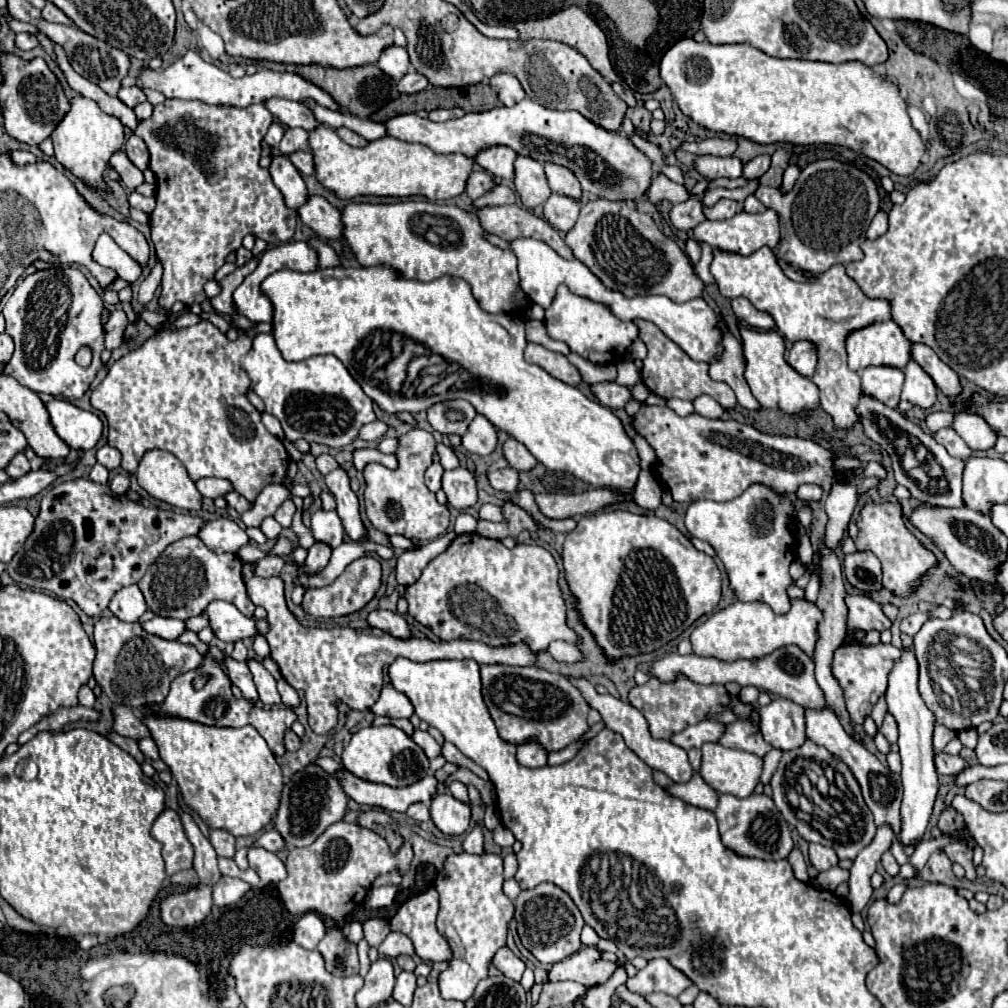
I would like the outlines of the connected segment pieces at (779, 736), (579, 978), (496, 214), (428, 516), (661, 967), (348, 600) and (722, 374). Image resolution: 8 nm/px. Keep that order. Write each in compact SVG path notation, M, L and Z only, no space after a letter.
M775 698L769 706L759 708L759 718L761 718L761 734L765 742L769 742L773 748L795 750L805 742L805 710L799 704L787 698Z
M595 946L581 948L573 956L553 964L548 973L551 982L559 980L575 980L585 986L597 986L607 982L607 978L615 972L615 962L605 962L599 958L599 950Z
M517 204L507 206L483 206L479 212L479 222L485 232L497 234L503 240L515 238L535 238L547 242L563 258L573 258L573 252L563 242L561 234L543 218L537 218L531 210L519 208Z
M413 428L411 432L398 438L399 461L397 470L389 470L383 464L367 464L363 468L363 476L367 482L365 488L365 510L371 524L383 534L399 534L409 540L429 542L435 536L443 534L449 526L449 508L439 504L435 494L425 488L424 474L431 464L431 456L435 452L435 438L421 428Z
M665 958L649 960L649 964L637 972L637 976L627 978L625 986L631 992L637 992L641 996L651 992L663 992L669 996L679 996L685 988L689 988L693 982L677 968L669 964Z
M363 556L353 560L341 576L335 578L335 582L331 582L329 586L323 588L315 588L315 590L305 590L303 596L303 610L311 616L317 618L335 618L335 616L347 616L351 612L361 610L365 604L371 602L371 598L377 594L381 586L381 564L379 560L371 558L371 556Z
M727 332L725 338L723 338L723 348L725 348L723 356L717 362L709 364L709 376L717 382L729 384L743 408L761 410L761 404L753 398L753 394L747 386L747 380L743 376L745 358L743 358L743 352L741 352L741 342Z

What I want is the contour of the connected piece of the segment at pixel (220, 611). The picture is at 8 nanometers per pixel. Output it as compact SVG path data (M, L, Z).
M215 600L205 610L205 616L211 620L211 628L217 638L225 642L237 642L243 638L255 638L259 634L253 618L243 616L233 604Z

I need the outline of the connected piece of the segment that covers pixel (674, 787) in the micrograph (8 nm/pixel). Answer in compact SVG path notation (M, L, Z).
M699 772L693 774L691 782L687 784L671 784L665 788L671 796L677 796L697 808L715 810L717 808L717 792L705 784L705 780L699 776Z

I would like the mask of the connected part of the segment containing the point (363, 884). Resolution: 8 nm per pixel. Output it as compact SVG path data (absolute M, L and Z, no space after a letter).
M337 822L337 824L331 824L311 846L293 848L289 852L289 858L285 862L289 876L285 880L281 880L277 888L279 888L283 904L287 906L287 910L291 914L319 912L323 916L329 916L329 918L341 922L341 920L345 920L345 916L349 916L357 906L361 906L365 902L365 898L371 890L371 884L377 876L389 874L393 870L397 870L401 876L405 876L411 866L411 860L413 860L411 844L409 844L409 852L391 852L387 840L381 838L379 834L375 834L373 830L367 830L357 824L349 824L349 822Z

